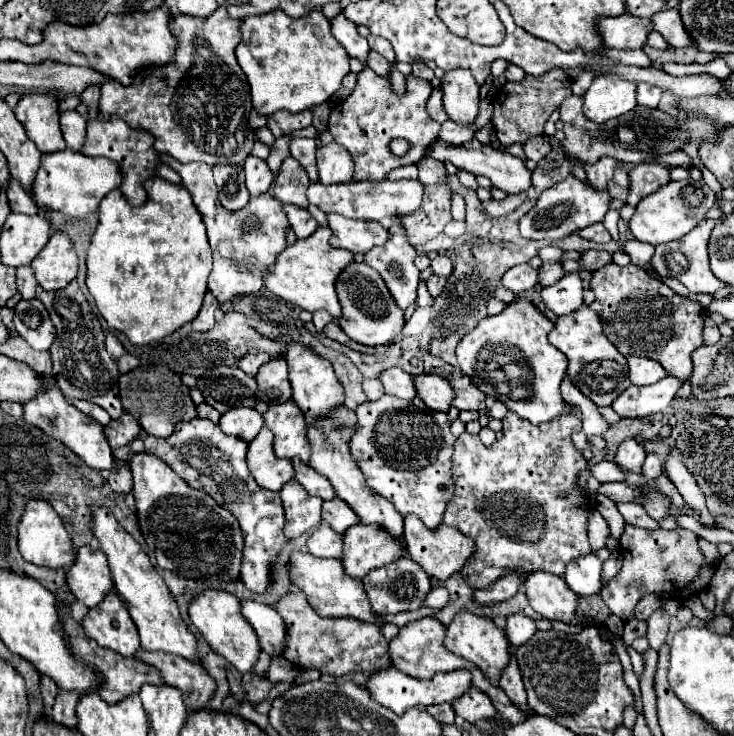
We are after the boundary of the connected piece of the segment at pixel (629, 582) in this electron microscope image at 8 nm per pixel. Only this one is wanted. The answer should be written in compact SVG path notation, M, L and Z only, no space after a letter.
M626 524L626 530L620 538L620 548L624 558L622 570L602 588L600 596L612 610L612 614L620 616L622 620L634 618L634 608L646 594L686 598L708 590L710 580L716 574L714 566L706 562L696 534L690 530L644 530Z

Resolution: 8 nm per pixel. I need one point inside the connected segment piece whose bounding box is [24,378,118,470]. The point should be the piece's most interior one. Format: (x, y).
(50, 412)

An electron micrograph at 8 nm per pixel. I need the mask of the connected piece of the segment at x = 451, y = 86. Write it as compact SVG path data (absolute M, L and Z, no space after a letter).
M454 68L444 74L440 86L444 92L444 108L448 116L460 124L474 122L478 114L480 86L476 84L472 72L466 68Z

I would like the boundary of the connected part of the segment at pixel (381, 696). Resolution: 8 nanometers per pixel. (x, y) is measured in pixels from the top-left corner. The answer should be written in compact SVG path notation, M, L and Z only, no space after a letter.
M386 668L380 672L374 672L370 680L366 682L366 690L370 692L370 698L376 700L378 704L390 708L394 714L404 714L412 706L430 706L430 704L442 704L442 702L452 702L460 694L464 694L470 688L470 672L468 670L454 670L450 674L436 674L430 680L416 680L406 676L404 672L396 668Z

